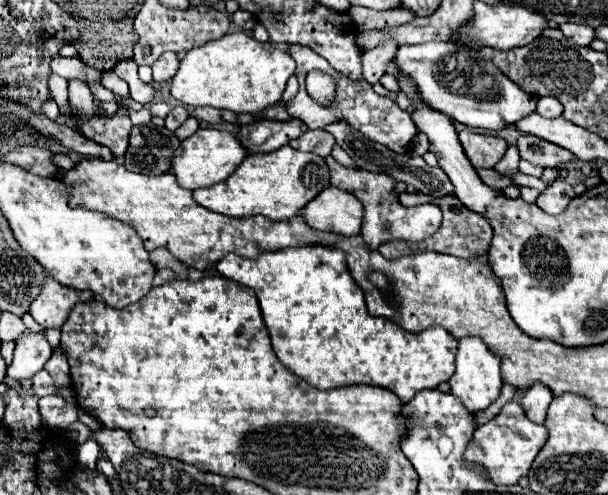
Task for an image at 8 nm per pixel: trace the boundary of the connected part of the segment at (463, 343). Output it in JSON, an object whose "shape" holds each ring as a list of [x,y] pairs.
{"shape":[[[464,337],[458,339],[458,351],[456,351],[456,371],[448,381],[450,393],[460,397],[462,403],[468,407],[468,411],[478,413],[486,409],[490,403],[496,401],[502,387],[502,375],[500,375],[500,359],[482,343],[478,337]]]}

